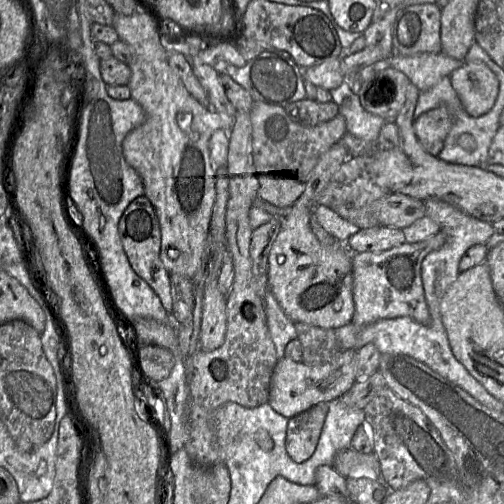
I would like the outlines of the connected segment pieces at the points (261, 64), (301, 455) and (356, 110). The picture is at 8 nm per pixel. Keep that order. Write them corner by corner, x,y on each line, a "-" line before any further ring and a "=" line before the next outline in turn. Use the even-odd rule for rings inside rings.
268,50
260,53
255,58
246,62
242,67
237,67
226,61
219,61
214,65
214,69
218,70
218,73
223,72
228,74
235,82
241,85
245,90
249,92
254,101
261,101
269,104
279,105
285,107
287,104
303,100
307,97
301,70
291,55
283,50
=
321,402
289,418
285,447
297,463
308,460
315,452
329,410
328,402
=
346,80
336,89
329,91
345,118
347,132
367,142
377,142
385,120
366,111
352,86

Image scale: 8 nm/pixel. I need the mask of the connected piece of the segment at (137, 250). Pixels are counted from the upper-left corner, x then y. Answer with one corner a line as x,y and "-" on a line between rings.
145,195
135,198
127,206
119,220
118,231
123,249
132,269
154,290
165,310
168,313
172,313
173,302
170,287
170,273
160,258
161,230
159,220
152,203

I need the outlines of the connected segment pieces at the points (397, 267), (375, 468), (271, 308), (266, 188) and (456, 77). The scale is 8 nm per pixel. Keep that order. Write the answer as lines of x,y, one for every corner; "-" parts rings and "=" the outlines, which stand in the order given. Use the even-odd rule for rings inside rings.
445,231
416,243
405,242
382,252
358,252
352,255
353,300
355,311
351,323
364,326
380,319
410,317
428,325
431,316
425,300
421,278
421,263
432,251
441,248
447,240
=
352,448
340,450
332,467
344,477
382,480
380,462
375,453
364,454
=
267,281
267,289
264,296
264,306
267,317
267,325
271,334
271,338
276,348
276,353
278,360
285,357
285,348
286,345
293,339
297,338
297,332
294,326
294,322
284,313
279,303
277,302
275,296
271,292
268,287
=
258,174
257,196
277,207
290,207
304,192
305,183
291,175
=
465,60
449,78
470,116
480,117
492,109
499,94
500,82
486,64

